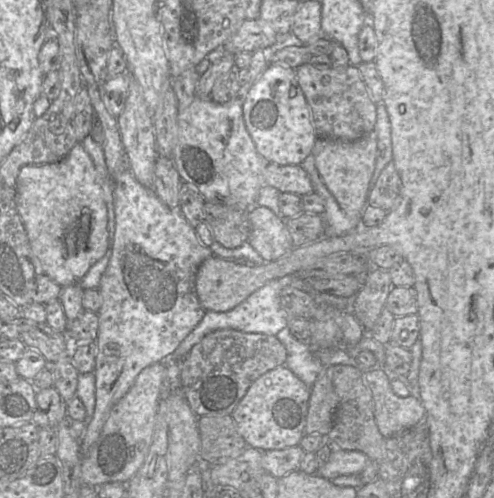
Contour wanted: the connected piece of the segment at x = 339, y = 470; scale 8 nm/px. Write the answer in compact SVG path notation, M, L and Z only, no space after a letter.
M333 450L328 461L317 467L315 474L329 480L341 475L360 474L368 461L368 457L360 451Z

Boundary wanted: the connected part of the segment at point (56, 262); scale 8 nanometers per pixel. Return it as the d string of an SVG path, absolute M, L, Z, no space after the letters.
M81 143L57 162L21 167L17 177L17 209L33 254L45 274L60 287L79 283L108 249L103 190L93 161Z

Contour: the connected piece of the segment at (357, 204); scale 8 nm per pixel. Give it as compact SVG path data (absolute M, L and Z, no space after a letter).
M375 129L356 141L317 138L312 150L316 168L341 210L352 219L360 219L367 205L369 182L375 168L377 137Z

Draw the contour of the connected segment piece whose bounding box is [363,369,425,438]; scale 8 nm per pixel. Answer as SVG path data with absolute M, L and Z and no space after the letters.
M383 369L363 372L363 381L371 392L376 425L385 438L425 420L425 409L419 397L396 395Z

